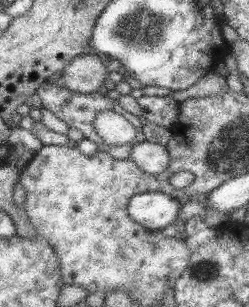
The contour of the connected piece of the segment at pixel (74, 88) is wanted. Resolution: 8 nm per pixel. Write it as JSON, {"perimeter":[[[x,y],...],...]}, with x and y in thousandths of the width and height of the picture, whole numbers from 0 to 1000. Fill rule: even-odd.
{"perimeter":[[[373,166],[305,179],[273,215],[241,231],[233,274],[273,296],[361,306],[430,264],[430,228],[402,189]]]}

